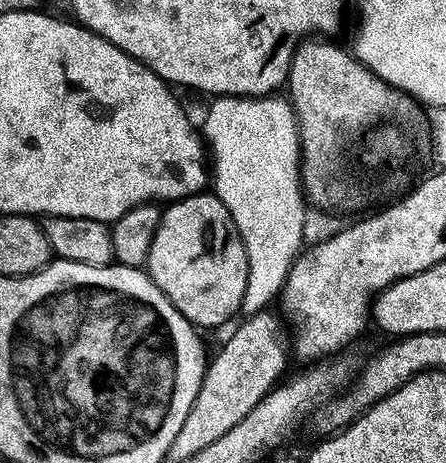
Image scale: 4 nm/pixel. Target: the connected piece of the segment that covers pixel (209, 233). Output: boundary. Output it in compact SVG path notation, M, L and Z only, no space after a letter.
M215 193L186 194L183 195L182 202L188 206L179 206L179 201L172 200L163 207L153 243L150 244L146 273L187 322L197 328L224 326L236 313L241 313L244 304L248 283L246 248L226 204L222 204L222 200Z

